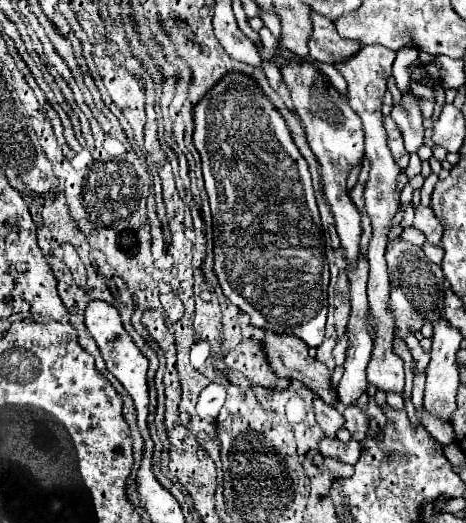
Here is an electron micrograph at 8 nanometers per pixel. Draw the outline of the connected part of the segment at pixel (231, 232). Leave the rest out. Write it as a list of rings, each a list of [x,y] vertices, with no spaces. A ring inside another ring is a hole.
[[[232,72],[196,106],[194,126],[194,144],[202,156],[202,172],[214,218],[214,272],[224,296],[250,316],[252,326],[296,336],[306,346],[318,348],[324,340],[330,274],[308,164],[294,146],[284,118],[250,76]],[[252,242],[260,242],[262,248],[256,250]]]

